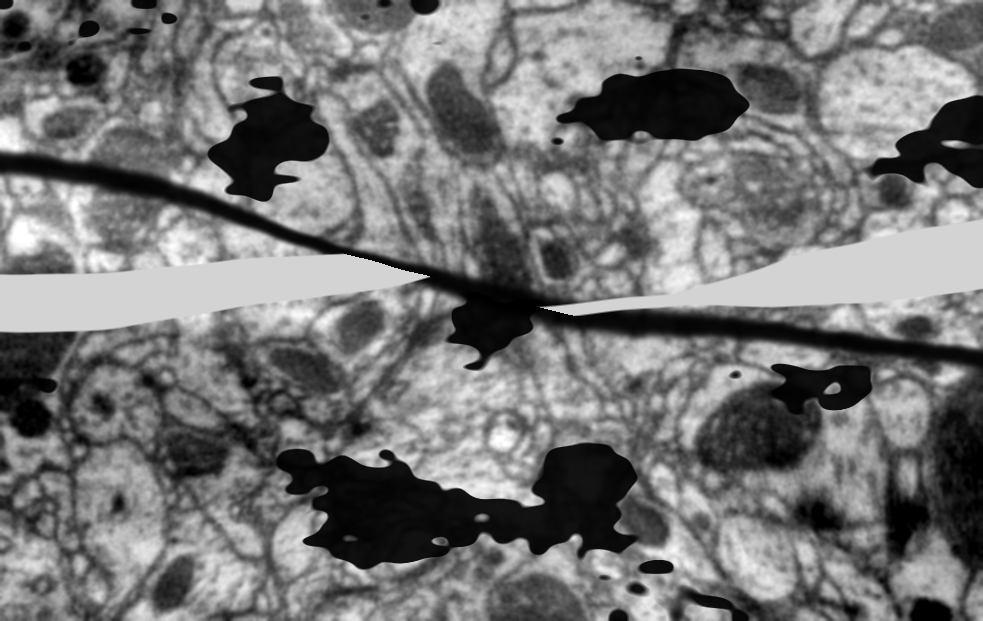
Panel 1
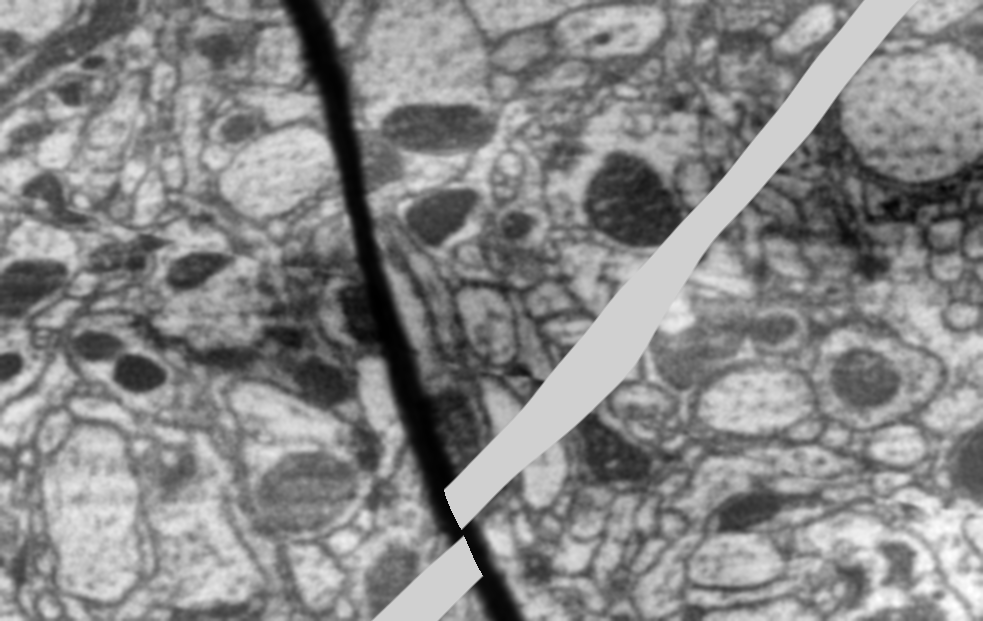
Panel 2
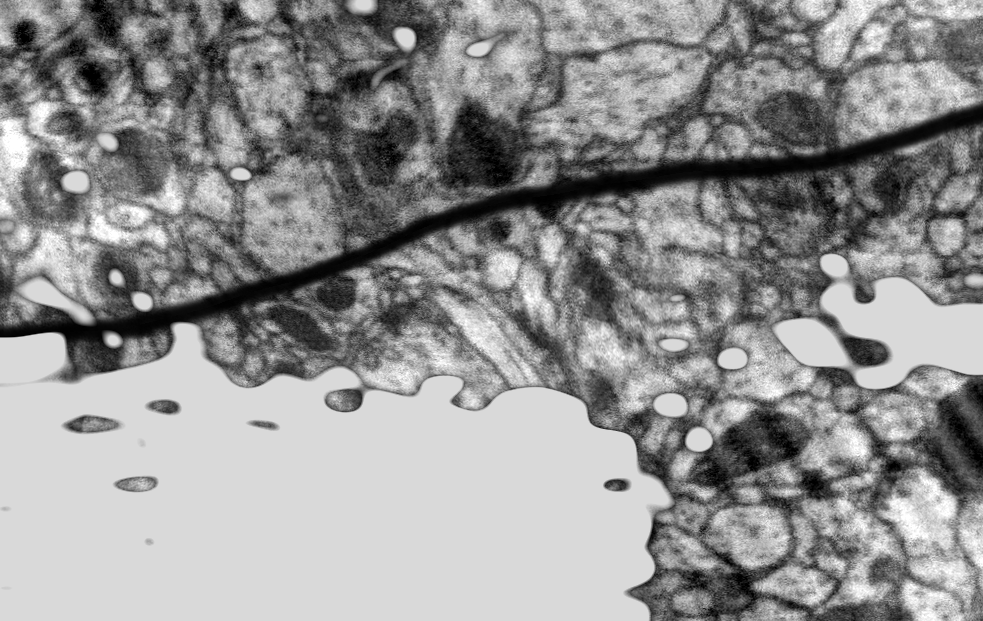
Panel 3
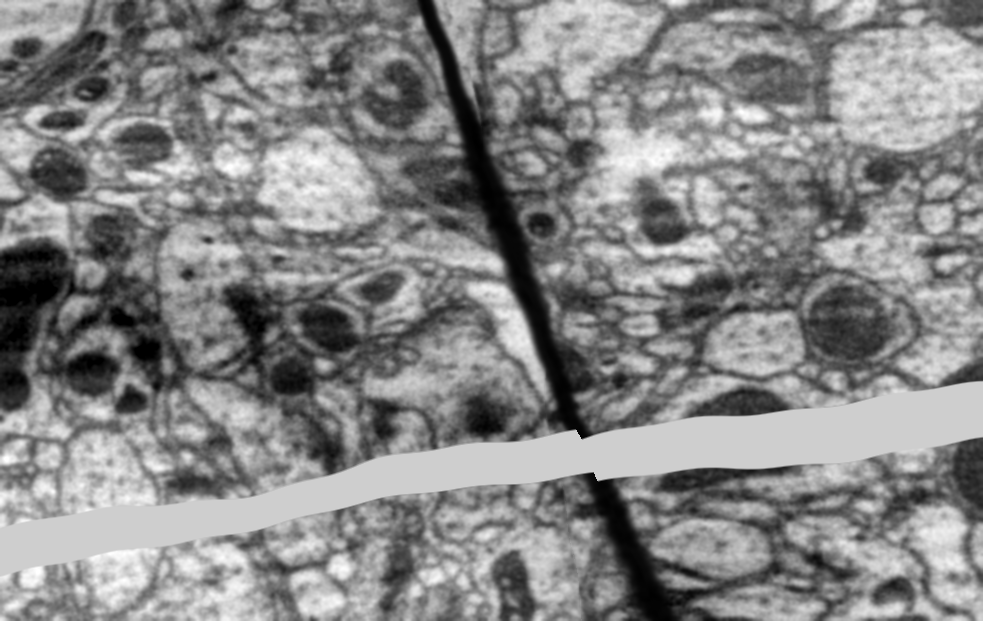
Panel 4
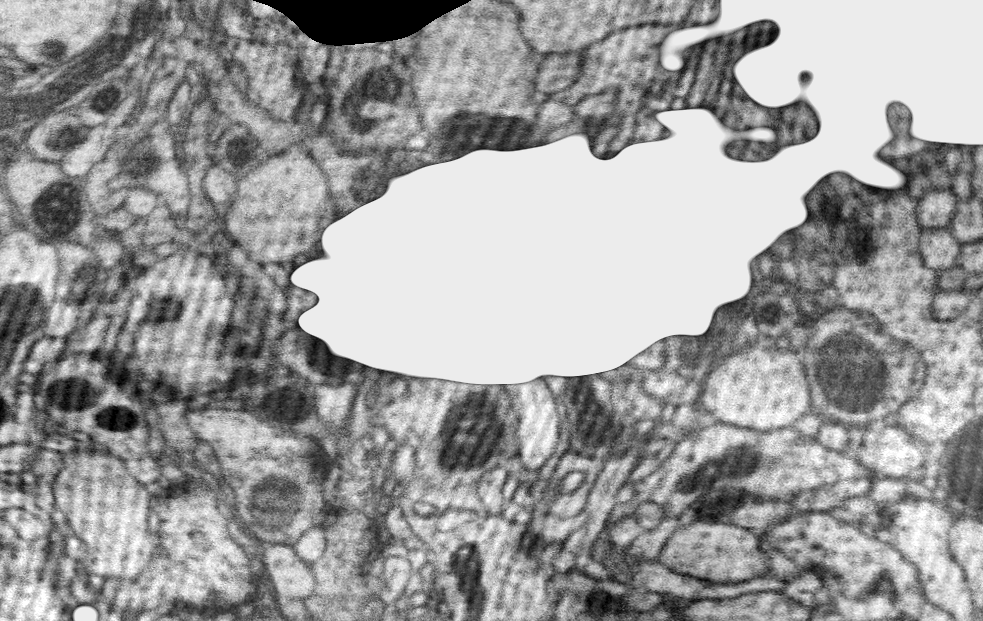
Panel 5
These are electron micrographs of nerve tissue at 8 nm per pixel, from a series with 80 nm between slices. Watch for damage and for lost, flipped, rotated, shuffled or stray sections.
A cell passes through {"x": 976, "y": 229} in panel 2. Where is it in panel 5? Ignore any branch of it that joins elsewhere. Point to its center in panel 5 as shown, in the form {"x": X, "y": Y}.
{"x": 971, "y": 222}

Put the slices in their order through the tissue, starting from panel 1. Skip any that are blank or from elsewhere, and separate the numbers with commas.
1, 3, 4, 5, 2

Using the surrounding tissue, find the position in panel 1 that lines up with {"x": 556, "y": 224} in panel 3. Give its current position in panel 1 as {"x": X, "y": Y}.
{"x": 569, "y": 289}

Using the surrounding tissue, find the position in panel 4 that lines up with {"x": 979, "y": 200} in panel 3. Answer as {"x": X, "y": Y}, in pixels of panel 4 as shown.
{"x": 975, "y": 186}

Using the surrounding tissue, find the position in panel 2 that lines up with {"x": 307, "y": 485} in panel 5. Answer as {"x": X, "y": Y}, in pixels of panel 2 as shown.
{"x": 349, "y": 473}

